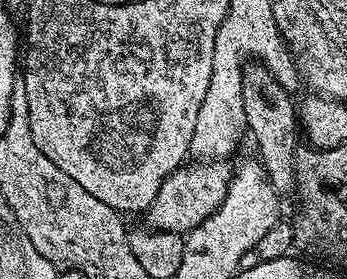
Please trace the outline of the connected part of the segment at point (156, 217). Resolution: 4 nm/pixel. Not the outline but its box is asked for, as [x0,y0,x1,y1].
[147,159,233,234]

